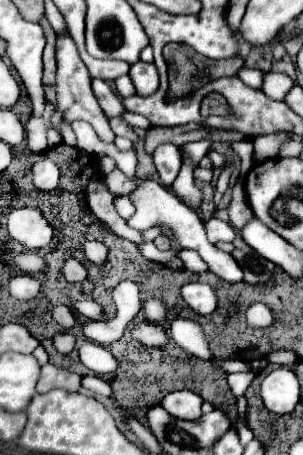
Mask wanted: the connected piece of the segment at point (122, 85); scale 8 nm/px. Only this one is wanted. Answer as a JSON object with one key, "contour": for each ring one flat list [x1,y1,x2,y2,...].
{"contour":[[129,76,117,78,117,80,115,80,115,86,117,86,117,92,119,92,121,98,129,98,129,96,135,94,135,86,133,86,133,82,131,82]]}

